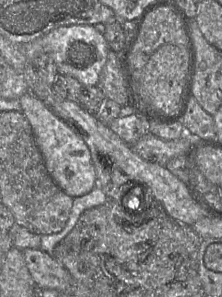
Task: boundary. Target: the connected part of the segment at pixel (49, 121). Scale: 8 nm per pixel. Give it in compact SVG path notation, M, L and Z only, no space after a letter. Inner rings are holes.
M27 92L19 97L22 113L28 120L47 173L54 183L72 198L85 195L95 187L95 170L85 142L40 99Z

